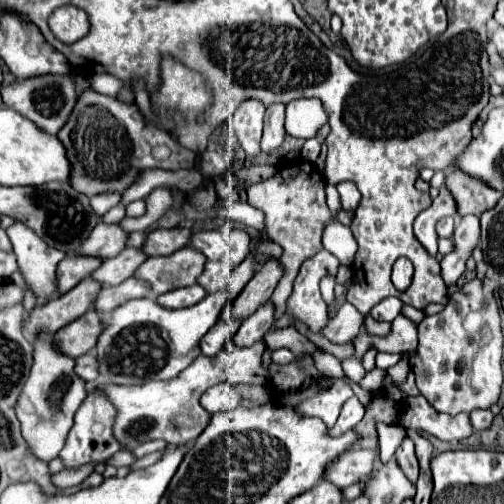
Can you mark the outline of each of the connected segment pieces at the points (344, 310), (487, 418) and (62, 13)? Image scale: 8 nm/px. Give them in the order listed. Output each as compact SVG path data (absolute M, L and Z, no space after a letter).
M345 303L335 315L335 319L325 325L323 335L335 343L351 343L353 337L361 333L361 325L363 315L351 303Z
M475 409L475 413L471 413L469 419L475 431L485 431L493 421L493 413L489 409Z
M77 7L55 9L53 15L49 17L49 27L51 27L53 35L67 45L79 41L81 37L85 37L89 33L87 15Z

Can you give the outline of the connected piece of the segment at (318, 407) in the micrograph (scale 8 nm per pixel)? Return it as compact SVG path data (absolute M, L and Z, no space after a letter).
M331 379L331 387L327 391L323 391L321 395L315 395L307 401L303 401L297 411L301 415L309 415L309 417L319 417L325 421L327 427L333 427L341 405L353 395L353 389L349 383L345 383L343 379Z

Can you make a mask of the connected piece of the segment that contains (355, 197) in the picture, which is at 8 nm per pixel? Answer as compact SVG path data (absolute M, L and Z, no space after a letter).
M351 181L337 183L337 191L339 191L339 195L341 195L343 209L351 209L351 211L353 211L353 209L357 209L361 195L359 195L359 191L357 191L355 183L351 183Z

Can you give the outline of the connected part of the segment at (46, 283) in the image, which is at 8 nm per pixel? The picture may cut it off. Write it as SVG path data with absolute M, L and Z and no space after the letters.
M15 221L15 225L9 227L7 233L15 249L17 265L39 299L37 305L43 305L49 299L57 297L55 269L65 253L45 245L45 241L41 241L41 237L37 237L37 233L33 233L33 229L23 225L21 221Z

